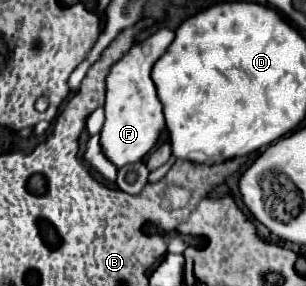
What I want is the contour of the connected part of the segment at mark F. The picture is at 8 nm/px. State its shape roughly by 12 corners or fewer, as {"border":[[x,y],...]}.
{"border":[[157,31],[107,77],[101,147],[141,161],[165,127],[151,79],[173,43]]}

